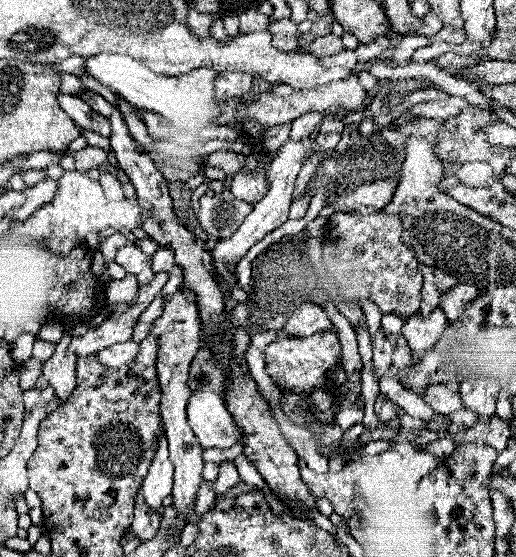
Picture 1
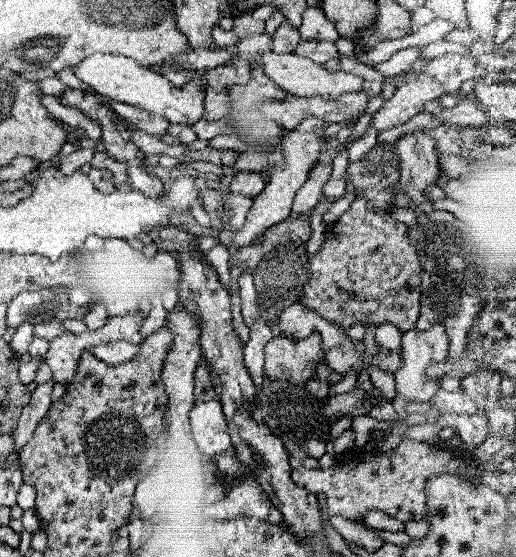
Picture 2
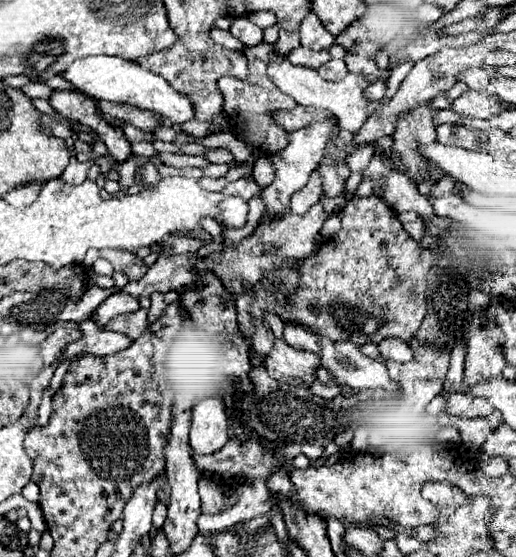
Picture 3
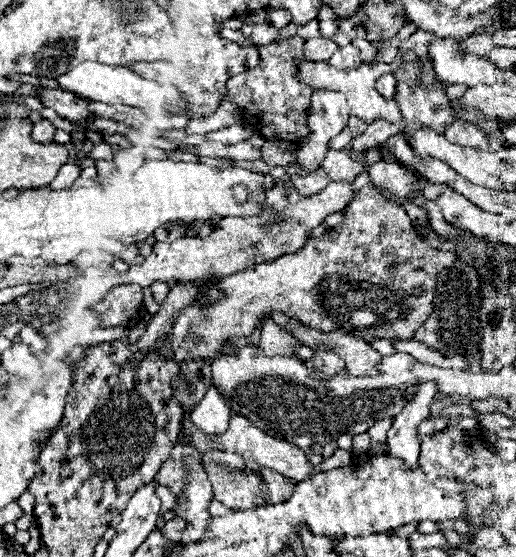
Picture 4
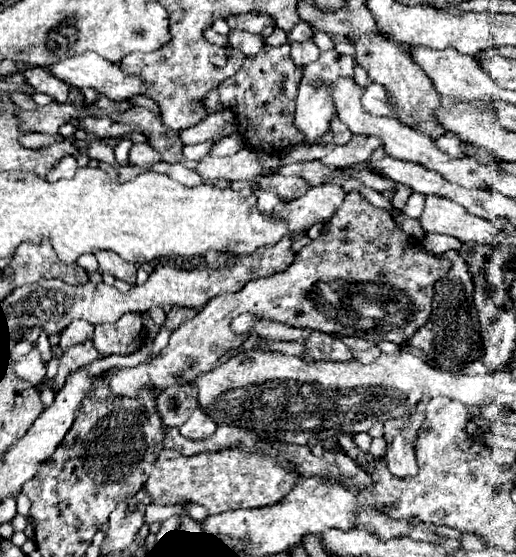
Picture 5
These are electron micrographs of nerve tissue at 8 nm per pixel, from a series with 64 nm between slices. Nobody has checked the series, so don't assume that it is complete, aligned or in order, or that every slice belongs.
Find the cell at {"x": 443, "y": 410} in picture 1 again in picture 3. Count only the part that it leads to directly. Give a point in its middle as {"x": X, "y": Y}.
{"x": 468, "y": 407}

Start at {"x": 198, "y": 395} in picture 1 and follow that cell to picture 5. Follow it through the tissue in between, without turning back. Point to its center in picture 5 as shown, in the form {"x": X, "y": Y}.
{"x": 199, "y": 426}

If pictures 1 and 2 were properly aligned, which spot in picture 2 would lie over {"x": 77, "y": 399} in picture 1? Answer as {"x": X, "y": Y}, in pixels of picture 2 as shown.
{"x": 78, "y": 393}

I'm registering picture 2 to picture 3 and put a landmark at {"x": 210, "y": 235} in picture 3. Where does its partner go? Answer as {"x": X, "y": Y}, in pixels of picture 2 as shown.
{"x": 210, "y": 237}

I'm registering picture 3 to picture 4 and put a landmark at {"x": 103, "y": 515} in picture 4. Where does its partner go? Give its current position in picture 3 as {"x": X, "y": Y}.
{"x": 102, "y": 515}

